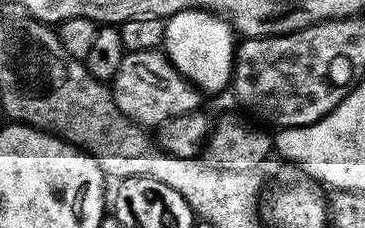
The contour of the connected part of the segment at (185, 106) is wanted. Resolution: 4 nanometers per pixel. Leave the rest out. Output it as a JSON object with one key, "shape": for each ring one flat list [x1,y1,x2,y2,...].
{"shape":[[165,52,127,53,120,63,112,82,114,102,120,111,131,121,143,127,157,127,176,115,195,112,199,108,199,90,187,81]]}

